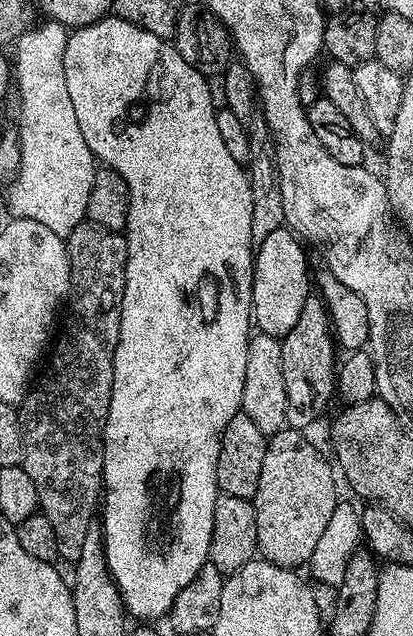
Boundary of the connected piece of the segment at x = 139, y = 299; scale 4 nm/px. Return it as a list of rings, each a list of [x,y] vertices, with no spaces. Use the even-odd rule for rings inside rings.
[[[106,16],[95,24],[74,29],[63,52],[63,80],[67,80],[67,96],[71,96],[71,108],[75,108],[75,120],[79,120],[79,132],[87,140],[94,158],[102,167],[119,172],[129,189],[129,211],[123,231],[127,240],[127,280],[121,309],[119,344],[113,357],[113,391],[111,404],[105,417],[105,459],[103,460],[103,537],[105,559],[111,576],[121,593],[126,615],[133,620],[164,619],[175,604],[175,596],[199,576],[209,562],[212,518],[215,516],[215,500],[218,496],[217,461],[221,447],[221,433],[227,428],[227,420],[241,409],[243,376],[247,376],[247,344],[251,337],[253,316],[253,260],[255,243],[251,236],[251,184],[246,167],[235,161],[231,151],[223,144],[219,128],[215,124],[217,110],[213,106],[213,94],[209,91],[210,79],[197,71],[183,56],[179,56],[172,41],[155,36],[126,18]]]

